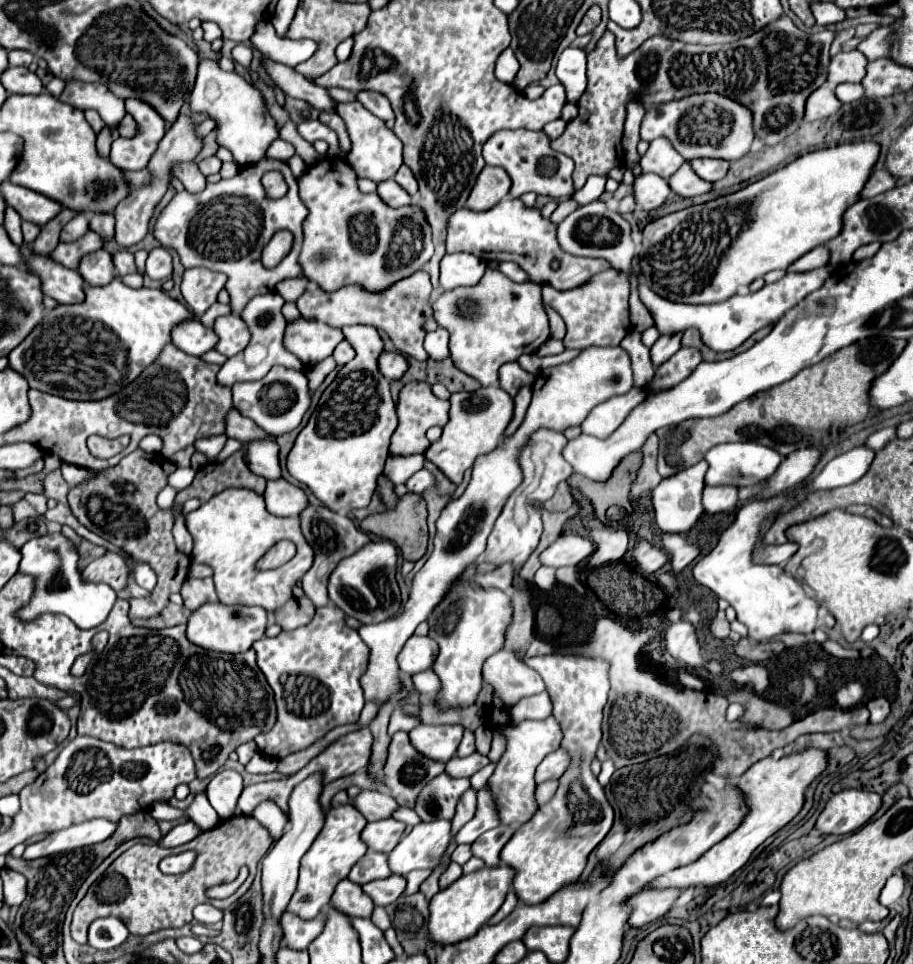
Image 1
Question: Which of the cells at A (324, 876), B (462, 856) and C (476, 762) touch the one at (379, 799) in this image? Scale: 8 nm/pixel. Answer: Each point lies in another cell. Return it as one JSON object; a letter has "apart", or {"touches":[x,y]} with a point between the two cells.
{"A":{"touches":[358,811]},"B":"apart","C":"apart"}

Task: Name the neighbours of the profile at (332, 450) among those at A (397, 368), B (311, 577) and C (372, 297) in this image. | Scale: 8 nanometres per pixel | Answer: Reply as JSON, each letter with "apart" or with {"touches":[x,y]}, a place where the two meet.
{"A":{"touches":[379,367]},"B":{"touches":[335,512]},"C":{"touches":[362,324]}}

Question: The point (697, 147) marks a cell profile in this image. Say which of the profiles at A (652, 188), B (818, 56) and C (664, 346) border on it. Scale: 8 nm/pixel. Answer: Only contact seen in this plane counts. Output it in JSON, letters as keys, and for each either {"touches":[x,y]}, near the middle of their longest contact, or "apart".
{"A":"apart","B":{"touches":[714,92]},"C":"apart"}

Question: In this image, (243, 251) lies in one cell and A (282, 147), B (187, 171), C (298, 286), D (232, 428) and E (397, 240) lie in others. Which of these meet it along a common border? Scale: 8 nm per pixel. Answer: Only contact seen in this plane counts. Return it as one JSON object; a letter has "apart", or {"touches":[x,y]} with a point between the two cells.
{"A":{"touches":[276,158]},"B":{"touches":[196,192]},"C":{"touches":[285,279]},"D":"apart","E":{"touches":[302,224]}}

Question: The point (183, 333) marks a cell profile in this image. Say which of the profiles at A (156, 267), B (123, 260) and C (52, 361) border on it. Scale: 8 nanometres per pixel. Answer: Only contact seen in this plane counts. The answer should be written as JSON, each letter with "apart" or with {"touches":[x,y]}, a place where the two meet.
{"A":"apart","B":"apart","C":{"touches":[175,325]}}

